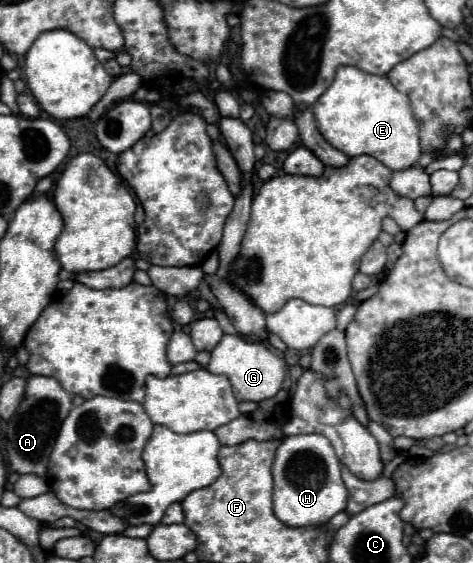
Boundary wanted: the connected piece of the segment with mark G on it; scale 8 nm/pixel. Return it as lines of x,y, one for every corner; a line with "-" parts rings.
224,335
222,341
214,347
206,369
212,373
226,375
230,379
238,403
240,401
264,401
282,389
286,361
274,355
272,349
264,343
250,343
238,335

